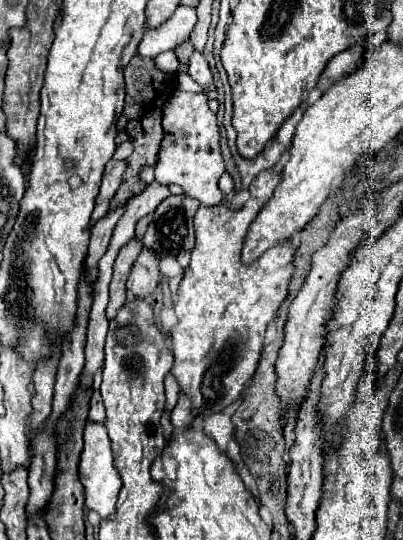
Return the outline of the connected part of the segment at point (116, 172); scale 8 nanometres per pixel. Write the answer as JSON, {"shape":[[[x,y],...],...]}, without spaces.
{"shape":[[[108,161],[106,163],[106,171],[102,175],[102,185],[100,185],[100,193],[96,197],[96,207],[90,219],[90,225],[94,225],[98,219],[102,219],[108,213],[110,207],[110,199],[116,195],[120,183],[122,183],[122,171],[126,169],[124,161]]]}

